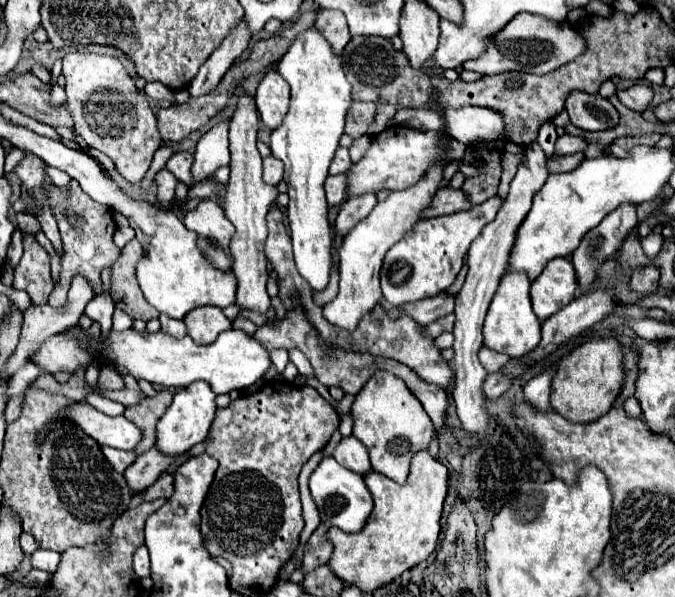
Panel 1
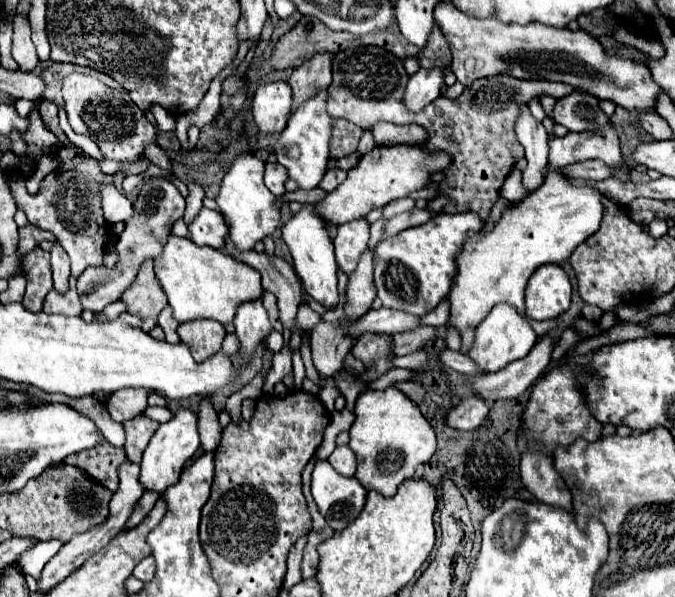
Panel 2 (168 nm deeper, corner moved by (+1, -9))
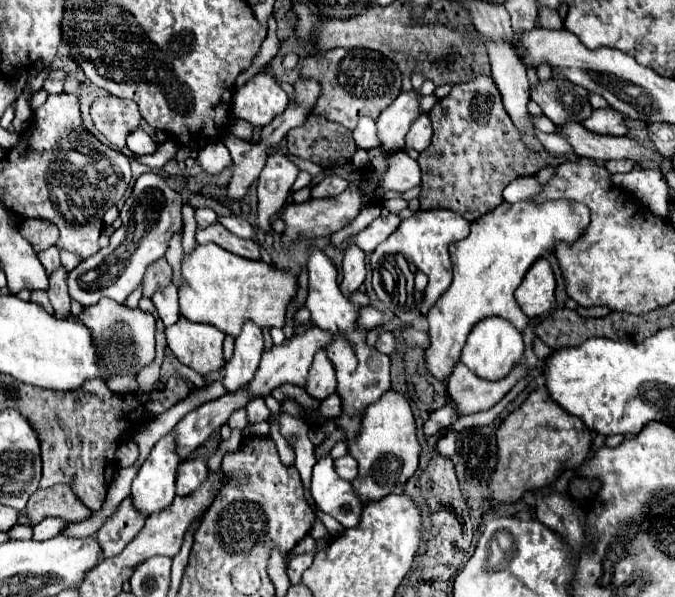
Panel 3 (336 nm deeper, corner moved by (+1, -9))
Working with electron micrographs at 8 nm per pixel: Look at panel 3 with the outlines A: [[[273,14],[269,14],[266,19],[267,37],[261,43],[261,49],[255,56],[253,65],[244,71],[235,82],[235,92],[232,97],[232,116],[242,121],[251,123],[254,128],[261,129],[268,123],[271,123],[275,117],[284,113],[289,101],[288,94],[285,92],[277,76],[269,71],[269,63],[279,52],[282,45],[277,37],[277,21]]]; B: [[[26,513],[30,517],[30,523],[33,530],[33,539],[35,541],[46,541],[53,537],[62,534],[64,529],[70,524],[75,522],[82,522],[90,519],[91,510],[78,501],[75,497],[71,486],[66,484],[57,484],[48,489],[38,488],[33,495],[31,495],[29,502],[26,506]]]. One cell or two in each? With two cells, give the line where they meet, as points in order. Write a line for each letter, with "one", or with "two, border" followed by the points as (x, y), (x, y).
A: two, border (268, 64), (266, 63), (261, 66), (236, 90)
B: two, border (70, 522), (60, 516), (53, 515), (46, 516), (32, 526)

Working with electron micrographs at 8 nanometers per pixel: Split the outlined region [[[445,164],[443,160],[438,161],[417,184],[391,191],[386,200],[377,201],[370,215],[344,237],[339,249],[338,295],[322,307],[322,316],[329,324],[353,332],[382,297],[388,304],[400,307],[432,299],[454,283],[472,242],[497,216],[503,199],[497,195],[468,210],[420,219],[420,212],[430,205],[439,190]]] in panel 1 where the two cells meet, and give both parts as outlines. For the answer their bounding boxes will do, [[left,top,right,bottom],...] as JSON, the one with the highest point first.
[[322,160,445,332],[380,195,503,307]]

